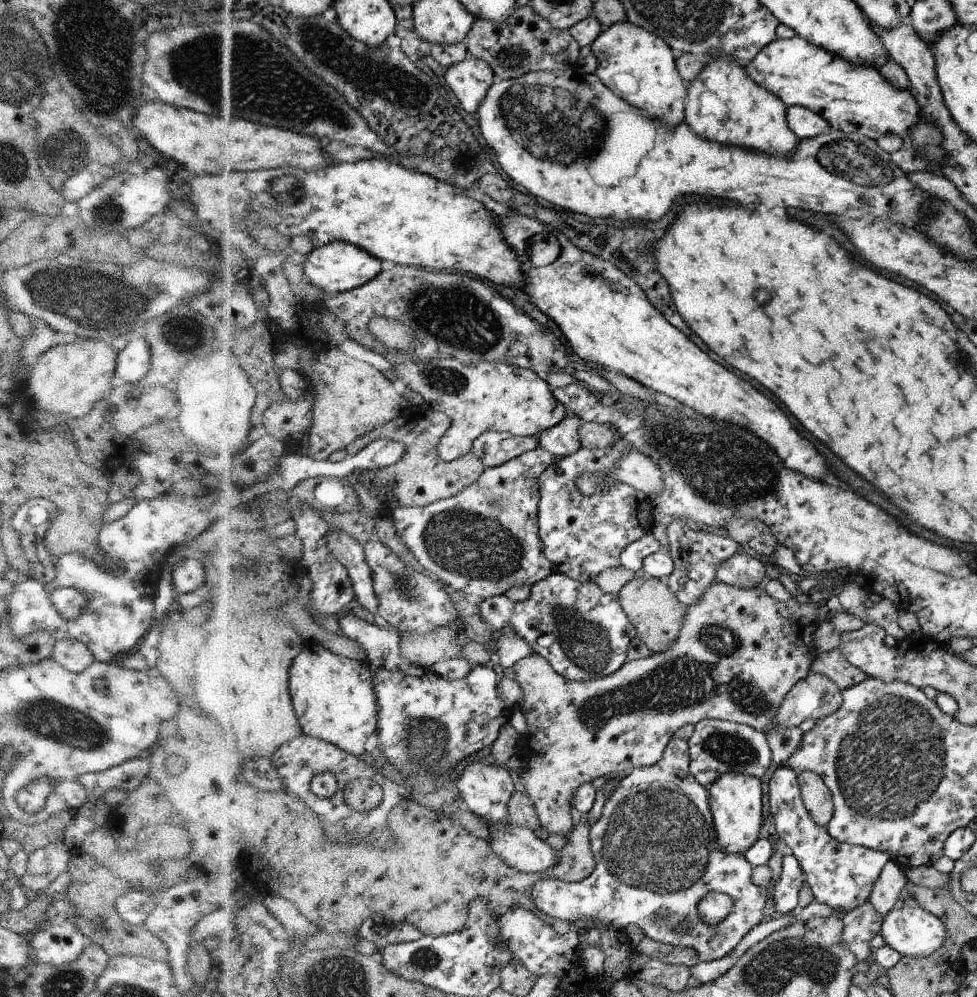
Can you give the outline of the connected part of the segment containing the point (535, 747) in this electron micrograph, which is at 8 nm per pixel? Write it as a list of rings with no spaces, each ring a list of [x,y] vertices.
[[[717,581],[710,586],[710,590],[706,594],[702,594],[702,600],[698,600],[694,606],[686,607],[686,620],[685,625],[682,626],[682,632],[678,634],[678,638],[672,642],[670,650],[666,648],[664,652],[660,654],[651,654],[646,658],[627,661],[625,665],[621,667],[617,672],[610,674],[603,678],[596,678],[595,680],[569,680],[563,678],[560,674],[554,671],[552,664],[548,660],[544,659],[537,653],[532,653],[518,662],[512,664],[512,670],[514,670],[514,679],[520,684],[522,692],[524,692],[524,698],[522,702],[518,704],[521,711],[524,712],[524,718],[528,722],[528,726],[521,728],[519,747],[519,755],[523,761],[526,762],[526,769],[518,777],[518,782],[521,784],[521,790],[530,796],[534,807],[537,808],[538,818],[540,818],[541,827],[544,830],[548,830],[550,834],[565,835],[576,826],[571,816],[571,810],[573,807],[574,794],[586,783],[597,784],[602,777],[606,777],[613,772],[618,775],[627,775],[631,771],[642,770],[643,768],[648,770],[656,767],[659,762],[665,758],[669,742],[674,738],[674,734],[678,730],[684,728],[684,726],[690,724],[697,724],[704,719],[720,719],[724,721],[731,721],[742,725],[752,726],[755,730],[764,732],[768,735],[770,748],[774,752],[774,763],[777,766],[785,765],[790,758],[800,749],[801,742],[804,740],[804,734],[798,727],[782,728],[778,724],[778,710],[785,703],[785,699],[792,692],[793,688],[798,682],[807,678],[811,673],[813,662],[820,658],[817,650],[813,644],[812,634],[814,634],[814,626],[806,626],[804,628],[802,624],[802,616],[806,618],[809,612],[816,614],[821,604],[814,602],[798,602],[797,598],[791,598],[788,602],[780,602],[768,596],[764,586],[758,586],[758,588],[752,588],[752,590],[746,590],[746,588],[734,588],[734,586],[728,586],[720,581]]]

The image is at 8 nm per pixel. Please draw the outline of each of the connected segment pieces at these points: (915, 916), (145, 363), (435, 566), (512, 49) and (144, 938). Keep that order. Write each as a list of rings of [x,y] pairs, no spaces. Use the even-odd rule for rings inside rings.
[[[912,898],[906,902],[898,902],[883,918],[881,933],[884,942],[902,957],[926,958],[942,948],[946,942],[945,923],[934,914],[922,909]]]
[[[143,338],[132,339],[117,354],[115,376],[124,382],[137,383],[149,369],[151,363],[150,345]]]
[[[537,447],[496,467],[486,467],[474,484],[456,496],[424,507],[399,507],[393,513],[397,535],[417,561],[452,590],[484,599],[505,594],[512,587],[533,586],[553,573],[553,563],[544,554],[538,523],[538,478],[557,460],[556,456]]]
[[[529,4],[520,8],[514,7],[504,22],[476,18],[466,43],[470,55],[489,63],[495,74],[504,80],[534,70],[559,73],[569,68],[579,68],[581,46],[572,38],[568,29],[554,28],[546,19],[538,16]]]
[[[77,851],[72,853],[68,872],[71,874],[72,882],[67,894],[71,901],[79,906],[75,906],[75,916],[77,918],[76,928],[82,936],[89,942],[98,944],[109,958],[118,956],[149,957],[155,960],[165,960],[168,958],[168,948],[150,930],[144,926],[135,926],[121,919],[116,912],[115,900],[126,894],[128,891],[136,890],[132,888],[130,882],[112,874],[112,871],[101,865],[94,857],[80,854]]]

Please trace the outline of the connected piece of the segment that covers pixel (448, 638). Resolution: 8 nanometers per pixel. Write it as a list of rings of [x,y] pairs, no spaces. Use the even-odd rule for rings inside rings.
[[[460,620],[452,621],[452,624],[438,628],[430,634],[412,631],[401,634],[402,656],[424,668],[432,668],[440,661],[461,659],[463,647],[470,642]]]

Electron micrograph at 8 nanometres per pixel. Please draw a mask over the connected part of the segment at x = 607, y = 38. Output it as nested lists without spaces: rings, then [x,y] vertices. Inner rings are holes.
[[[628,20],[611,24],[591,44],[597,57],[597,77],[614,94],[639,106],[650,118],[675,127],[685,120],[685,94],[688,87],[678,72],[672,47],[662,37]]]

